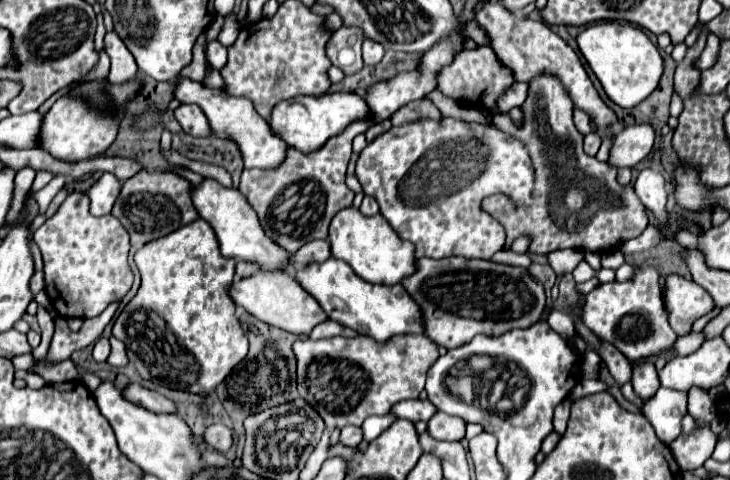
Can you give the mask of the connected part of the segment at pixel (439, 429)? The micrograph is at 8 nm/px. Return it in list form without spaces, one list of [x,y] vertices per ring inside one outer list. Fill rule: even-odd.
[[[437,412],[429,420],[429,434],[439,440],[463,440],[467,422],[463,418],[447,416],[445,412]]]

